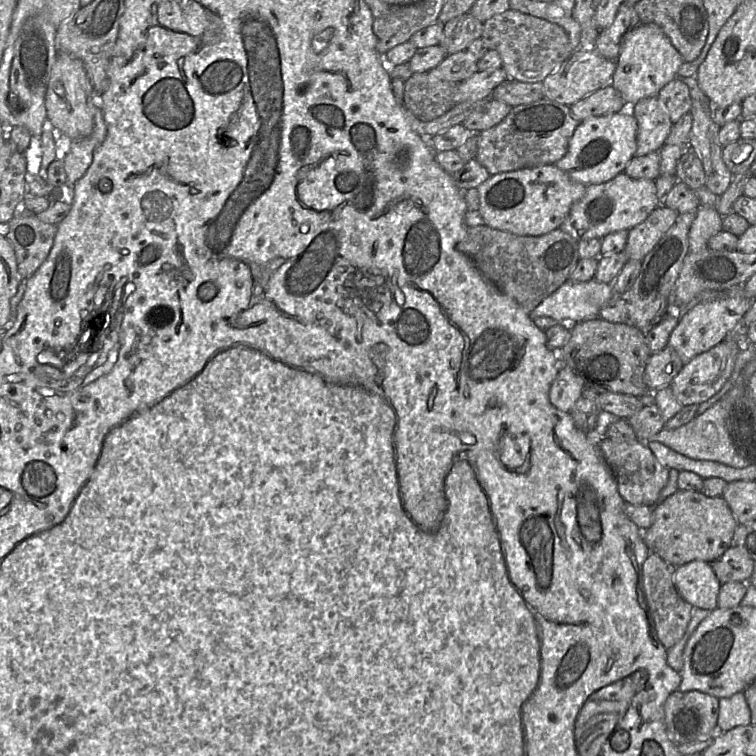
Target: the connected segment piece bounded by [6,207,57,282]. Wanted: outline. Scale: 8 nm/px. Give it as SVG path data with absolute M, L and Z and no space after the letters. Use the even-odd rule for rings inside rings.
M20 208L21 215L15 215L9 222L9 232L6 239L10 242L15 252L17 269L21 281L27 281L38 270L48 257L57 233L57 225L42 222L33 212Z

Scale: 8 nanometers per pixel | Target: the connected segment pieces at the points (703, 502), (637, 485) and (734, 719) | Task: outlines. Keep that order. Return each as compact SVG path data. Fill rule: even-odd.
M678 490L660 504L654 506L653 522L651 526L642 531L644 542L650 550L665 562L674 567L679 567L692 561L713 563L733 545L733 536L738 522L723 497L711 498L701 491Z
M607 437L598 439L599 450L616 478L618 492L625 503L654 506L667 484L669 469L657 460L644 441L616 442Z
M743 692L719 698L717 730L728 731L736 726L751 724L751 712Z

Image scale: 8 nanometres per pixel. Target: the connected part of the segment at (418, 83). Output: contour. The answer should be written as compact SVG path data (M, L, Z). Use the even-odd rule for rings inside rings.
M427 72L412 73L404 82L404 107L418 121L433 120L453 106L453 96L461 82L441 80Z

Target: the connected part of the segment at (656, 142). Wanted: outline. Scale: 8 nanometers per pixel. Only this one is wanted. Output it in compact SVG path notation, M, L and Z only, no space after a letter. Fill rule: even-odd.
M658 96L642 98L636 102L633 115L638 125L635 156L658 152L666 144L673 125Z

